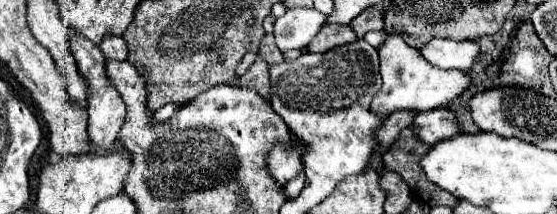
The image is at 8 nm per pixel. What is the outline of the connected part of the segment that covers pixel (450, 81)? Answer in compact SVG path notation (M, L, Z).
M389 35L387 43L379 49L381 59L381 89L371 101L371 111L375 115L391 115L395 111L429 111L439 109L453 101L469 87L469 77L463 71L439 71L431 67L417 49L409 47L399 35Z

